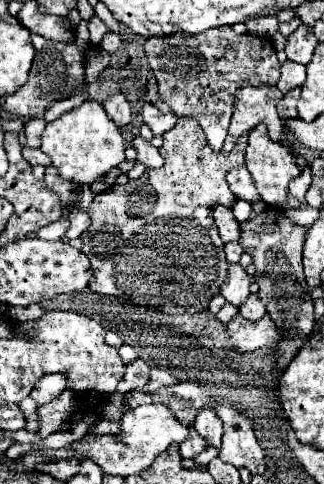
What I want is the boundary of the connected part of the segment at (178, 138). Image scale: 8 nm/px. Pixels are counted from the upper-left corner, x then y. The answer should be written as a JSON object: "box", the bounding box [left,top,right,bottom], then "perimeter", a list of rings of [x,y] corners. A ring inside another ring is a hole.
{"box":[80,129,246,315],"perimeter":[[[202,129],[166,131],[164,145],[160,147],[160,153],[164,157],[164,165],[160,169],[146,169],[142,177],[130,179],[126,185],[112,185],[110,189],[98,193],[88,207],[92,225],[80,237],[82,253],[86,253],[94,269],[88,287],[94,293],[126,299],[134,305],[152,307],[166,315],[198,313],[208,309],[210,299],[220,293],[220,285],[228,269],[228,263],[224,259],[224,243],[220,241],[212,219],[212,207],[234,206],[234,193],[230,193],[224,177],[232,167],[244,165],[244,147],[246,143],[242,139],[238,149],[220,153],[208,145]]]}

